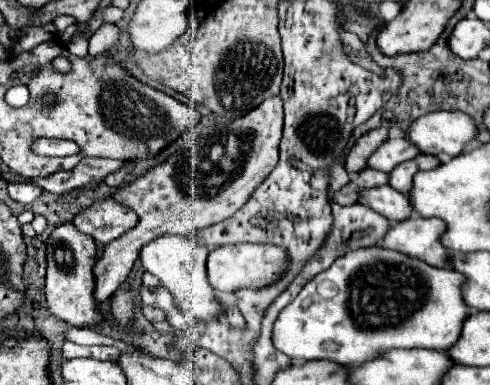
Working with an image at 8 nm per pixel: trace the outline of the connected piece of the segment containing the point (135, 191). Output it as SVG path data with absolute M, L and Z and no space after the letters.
M268 97L262 101L256 109L250 113L234 119L234 121L218 121L214 125L202 127L202 133L198 141L192 145L188 151L178 151L170 155L166 161L158 163L156 167L148 169L144 175L136 177L134 181L126 183L122 189L118 189L112 197L118 203L124 203L138 215L138 225L134 229L128 229L120 237L116 237L112 243L104 247L102 257L94 265L94 299L96 303L104 303L116 287L120 287L132 265L138 259L140 247L148 243L148 239L154 239L158 235L166 233L176 233L176 235L192 235L202 227L220 223L228 217L232 217L242 205L248 203L252 193L258 189L258 185L268 177L268 173L276 167L278 163L278 145L282 139L282 99L280 97Z

